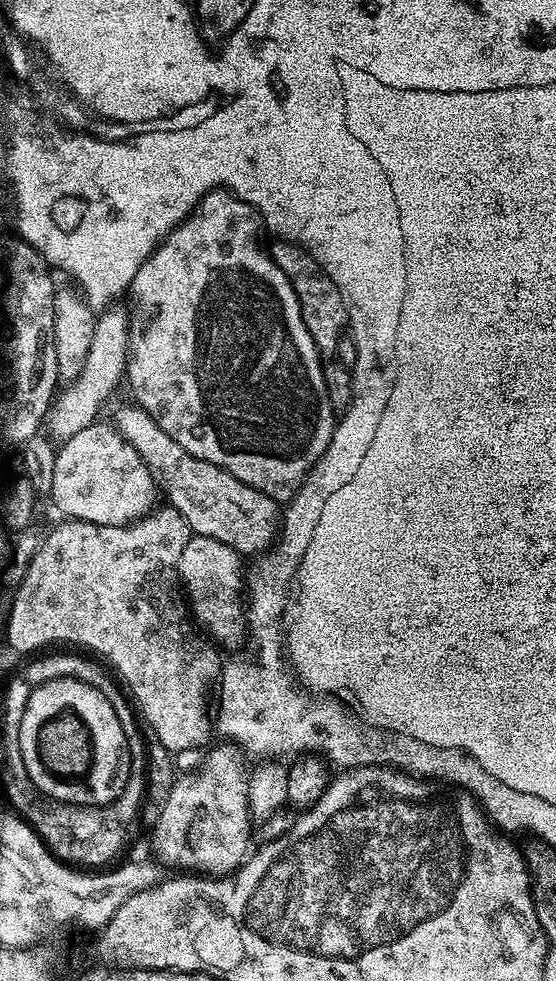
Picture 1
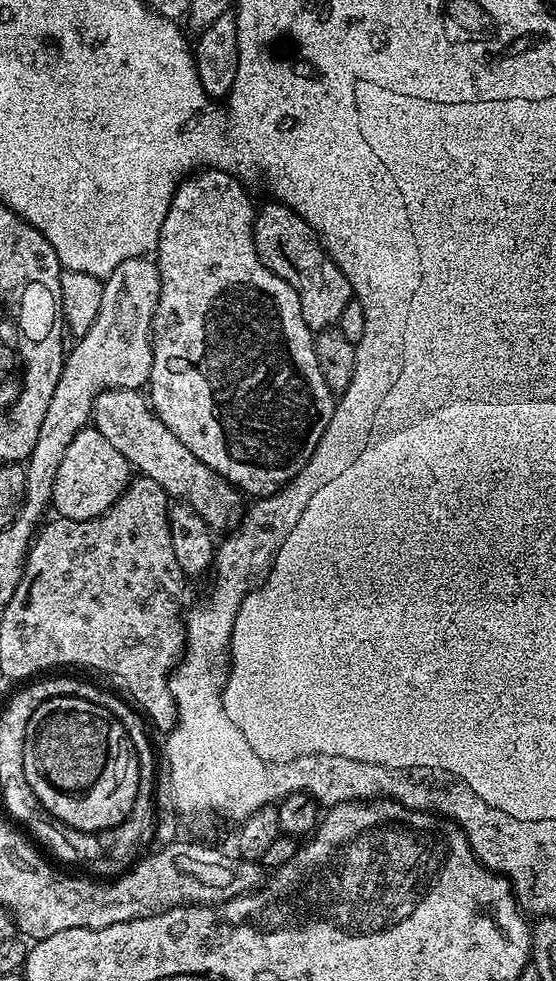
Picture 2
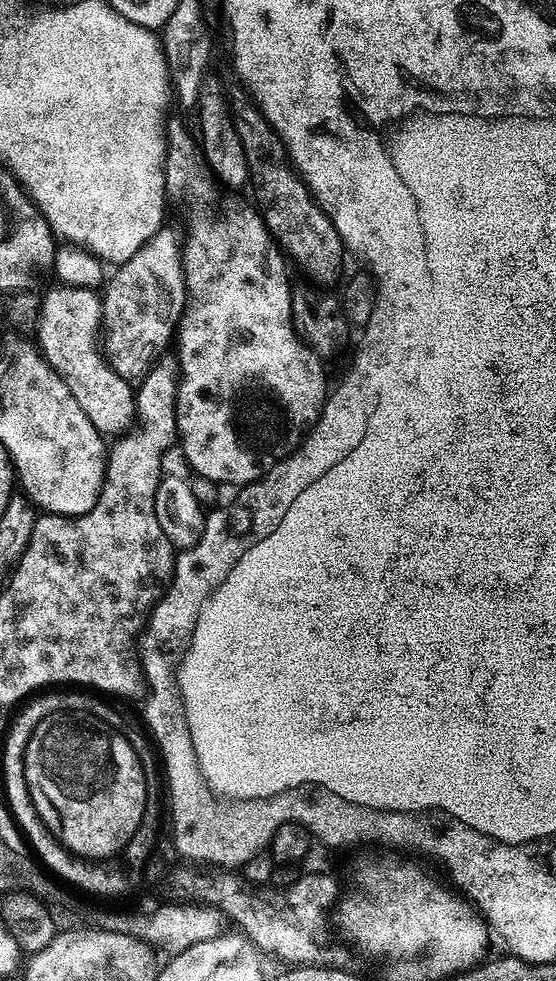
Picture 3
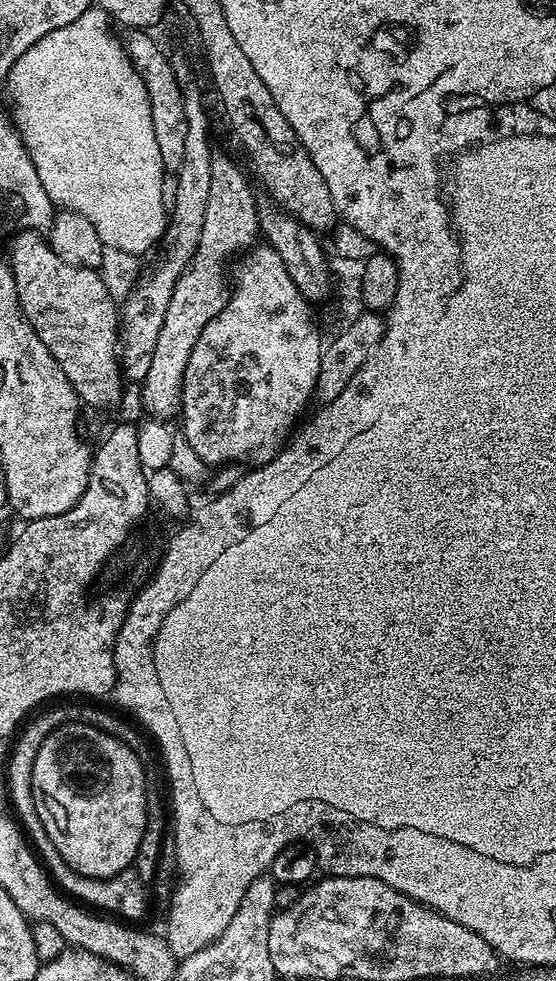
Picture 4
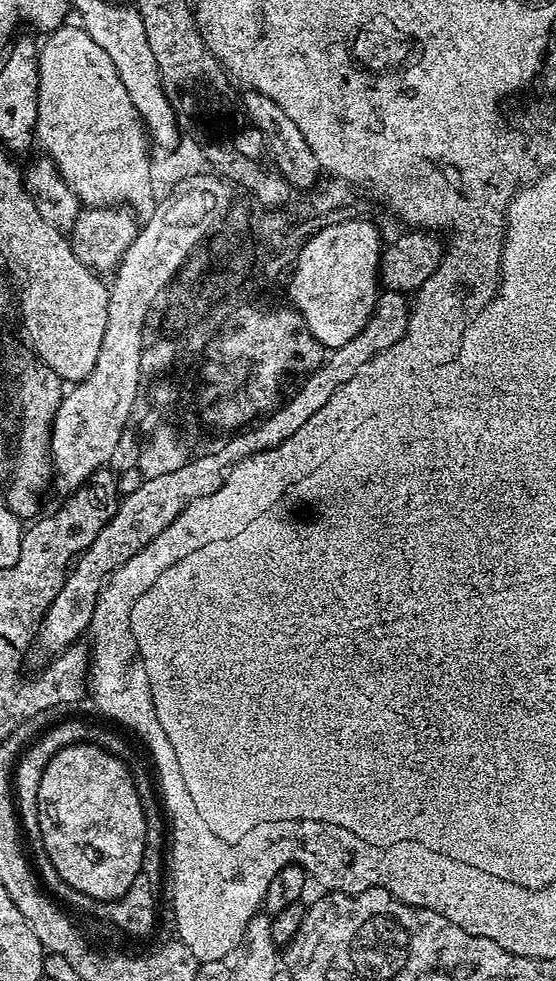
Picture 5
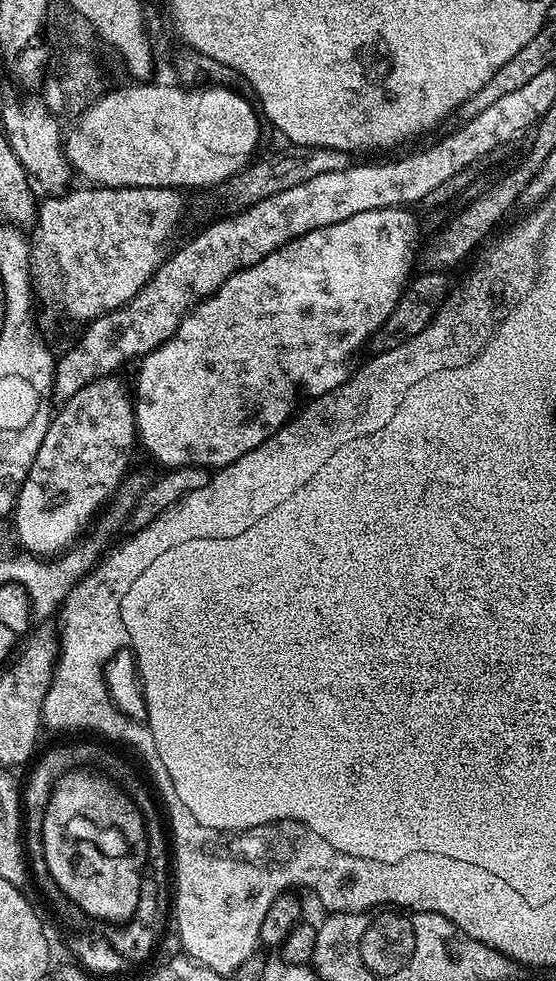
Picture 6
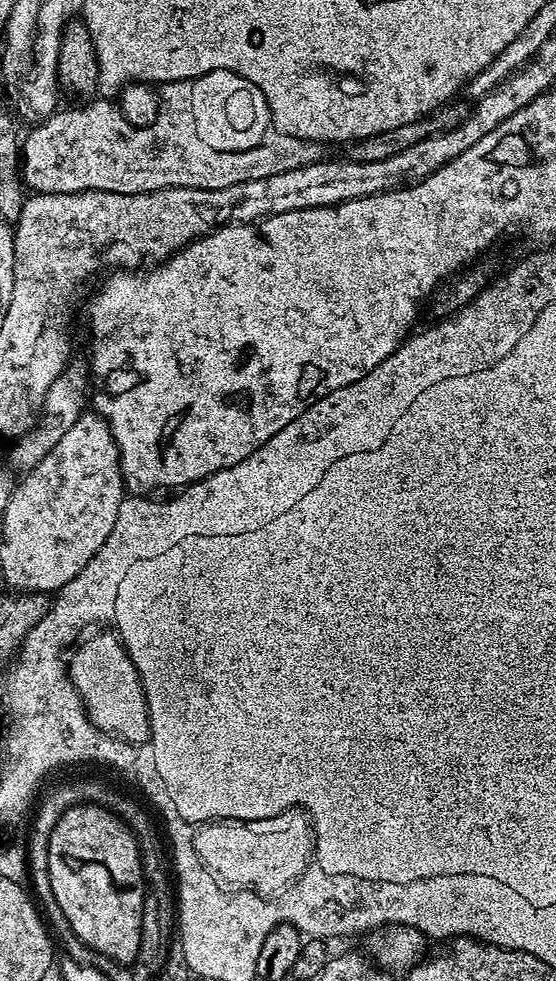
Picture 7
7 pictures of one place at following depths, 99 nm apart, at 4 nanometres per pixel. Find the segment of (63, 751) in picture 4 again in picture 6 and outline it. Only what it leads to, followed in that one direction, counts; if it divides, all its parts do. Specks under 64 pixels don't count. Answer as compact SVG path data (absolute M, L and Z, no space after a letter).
M75 770L68 772L62 779L56 781L54 790L50 794L50 802L46 806L46 814L44 815L42 826L40 827L40 837L44 843L46 866L54 878L58 890L62 890L62 894L64 894L70 902L76 904L84 913L85 917L92 919L93 916L96 920L105 920L105 922L108 923L108 926L123 926L131 920L133 914L136 913L138 898L140 897L142 877L146 872L146 861L148 859L148 835L144 832L144 819L140 817L140 809L136 808L134 801L125 794L119 785L113 783L108 777L101 775L97 771Z

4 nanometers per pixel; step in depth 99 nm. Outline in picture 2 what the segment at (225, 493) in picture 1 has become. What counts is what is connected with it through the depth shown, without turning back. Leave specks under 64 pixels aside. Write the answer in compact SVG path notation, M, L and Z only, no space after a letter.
M111 388L98 394L92 407L91 423L100 431L102 438L106 438L106 442L110 442L110 446L114 446L114 450L118 450L118 454L128 460L133 469L140 468L136 469L139 475L149 476L154 482L158 482L158 486L162 486L162 490L169 497L188 504L193 512L205 520L213 533L227 533L239 524L244 513L244 498L240 489L235 488L229 480L222 478L214 470L210 470L206 462L194 458L194 454L190 454L190 450L186 450L186 446L182 446L182 442L178 442L178 438L170 434L168 427L152 411L149 401L137 389Z

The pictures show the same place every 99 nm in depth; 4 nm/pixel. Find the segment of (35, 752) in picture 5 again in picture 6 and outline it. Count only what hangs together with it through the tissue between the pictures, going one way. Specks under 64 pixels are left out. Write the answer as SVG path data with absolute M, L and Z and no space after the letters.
M84 738L80 742L60 742L53 746L53 748L48 748L39 753L38 759L31 765L32 773L28 776L28 781L22 784L22 835L24 838L24 847L26 849L26 860L30 865L30 876L34 881L36 879L36 884L40 887L40 892L42 895L48 899L48 904L50 905L51 911L64 912L64 904L60 904L60 896L62 895L62 890L58 890L58 886L54 882L54 878L50 874L50 870L46 866L46 858L44 857L44 843L40 837L40 827L44 821L44 815L46 814L46 806L50 802L50 794L54 790L56 781L63 778L64 775L68 773L68 749L72 749L72 767L75 770L80 770L80 760L100 760L100 764L104 764L104 768L108 768L108 773L116 772L116 776L120 776L120 780L128 780L128 788L132 788L132 794L129 796L132 801L137 802L140 800L140 812L153 812L157 805L152 800L150 793L144 789L144 784L139 780L138 774L126 761L120 756L115 756L108 747L103 743L91 744L91 739Z

